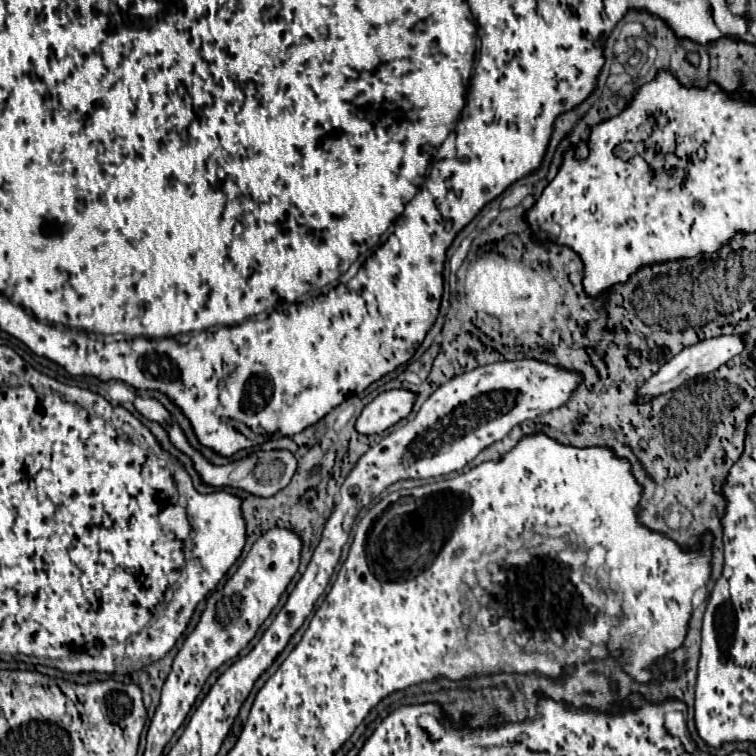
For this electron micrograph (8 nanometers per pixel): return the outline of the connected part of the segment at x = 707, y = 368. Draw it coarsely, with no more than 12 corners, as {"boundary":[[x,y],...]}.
{"boundary":[[740,336],[684,348],[636,392],[636,404],[714,372],[740,354]]}

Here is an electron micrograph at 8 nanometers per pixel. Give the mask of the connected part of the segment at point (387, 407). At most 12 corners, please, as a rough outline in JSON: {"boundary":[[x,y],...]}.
{"boundary":[[378,394],[358,416],[360,434],[382,434],[404,420],[416,394]]}

